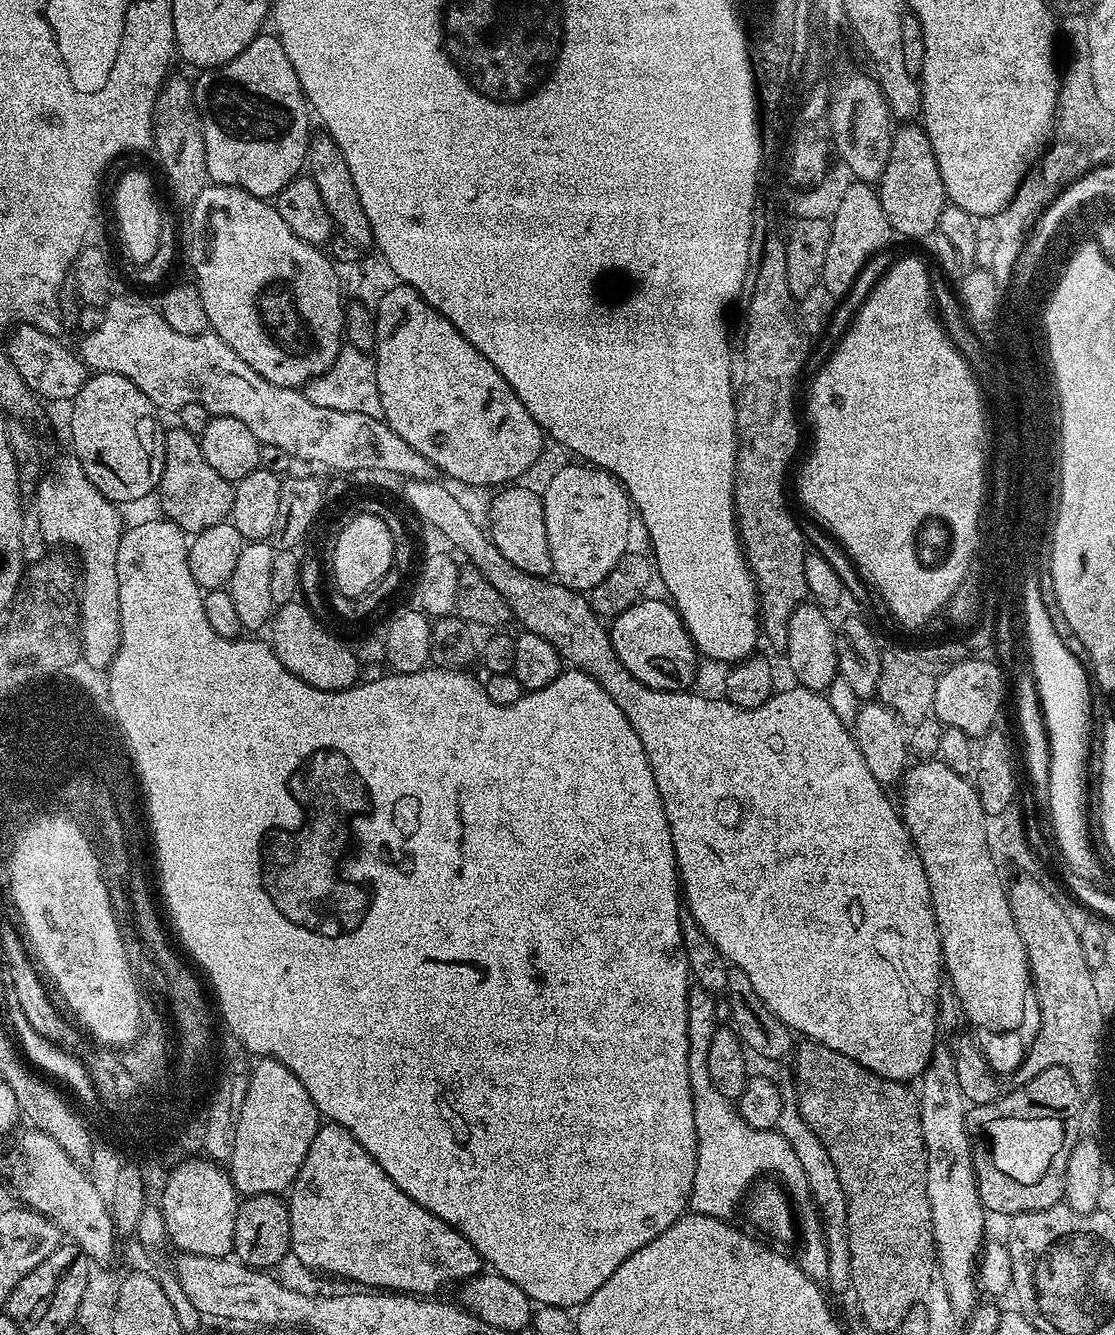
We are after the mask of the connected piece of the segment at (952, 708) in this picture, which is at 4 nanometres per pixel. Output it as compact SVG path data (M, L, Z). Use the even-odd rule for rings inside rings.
M991 659L964 661L958 666L943 669L936 677L932 716L941 724L962 730L962 734L982 738L993 731L996 715L1004 704L1005 673Z

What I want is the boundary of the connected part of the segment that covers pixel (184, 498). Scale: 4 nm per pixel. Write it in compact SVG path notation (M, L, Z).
M179 426L164 432L164 469L158 489L160 508L167 519L176 523L186 534L210 530L210 526L225 523L232 515L233 481L222 478L202 455L197 433Z

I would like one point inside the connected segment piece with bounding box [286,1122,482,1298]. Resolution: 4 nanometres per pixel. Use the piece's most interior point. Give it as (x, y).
(347, 1218)

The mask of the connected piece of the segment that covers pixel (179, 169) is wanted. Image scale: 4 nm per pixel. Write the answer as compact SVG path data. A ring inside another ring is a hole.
M177 74L170 75L165 79L160 91L156 93L156 114L152 117L152 142L154 145L154 152L160 155L160 164L164 167L164 176L168 179L168 188L172 191L172 196L178 203L184 206L190 206L198 198L198 194L202 194L202 190L207 188L210 181L208 179L208 171L206 170L206 146L204 145L204 131L202 130L202 122L200 121L200 111L196 109L196 93L194 91L194 84L191 79L187 80L184 76L177 76Z

